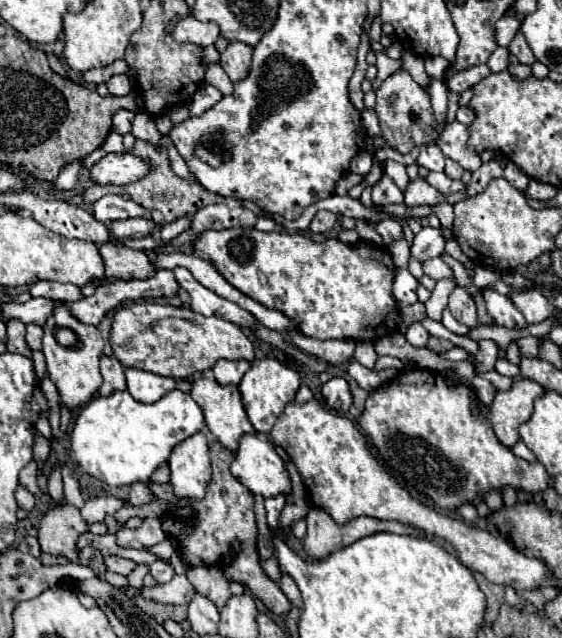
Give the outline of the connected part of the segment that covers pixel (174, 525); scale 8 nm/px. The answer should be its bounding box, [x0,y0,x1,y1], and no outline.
[147,442,291,614]

